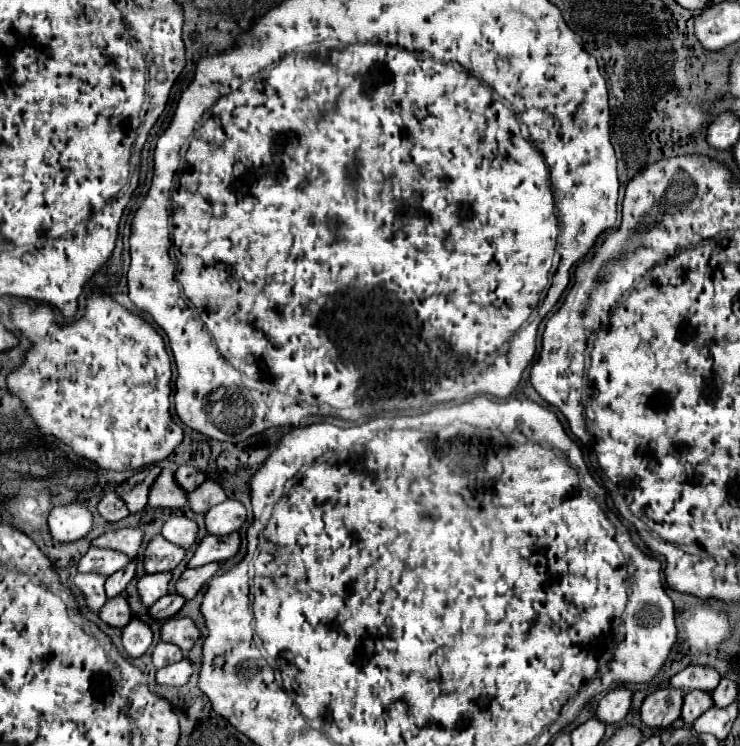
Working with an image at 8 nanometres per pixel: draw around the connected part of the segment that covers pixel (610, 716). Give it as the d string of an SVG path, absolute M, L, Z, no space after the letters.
M618 687L608 691L596 709L596 719L600 719L606 725L616 725L624 721L630 709L630 697L632 693L626 687Z

